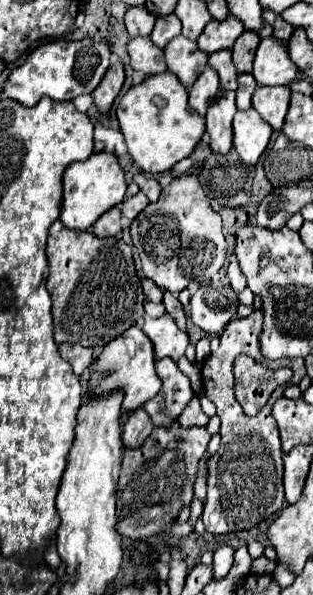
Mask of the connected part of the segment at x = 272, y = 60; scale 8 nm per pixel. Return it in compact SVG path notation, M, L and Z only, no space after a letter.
M263 38L251 74L259 86L289 86L297 76L297 66L291 62L283 42L277 38Z

